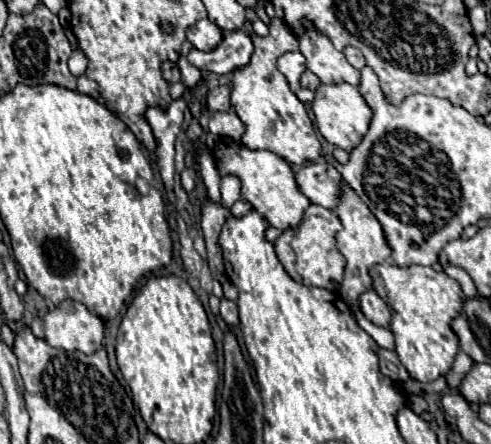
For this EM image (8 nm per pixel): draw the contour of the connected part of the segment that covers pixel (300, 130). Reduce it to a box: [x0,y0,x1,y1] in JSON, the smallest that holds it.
[231,18,321,164]

